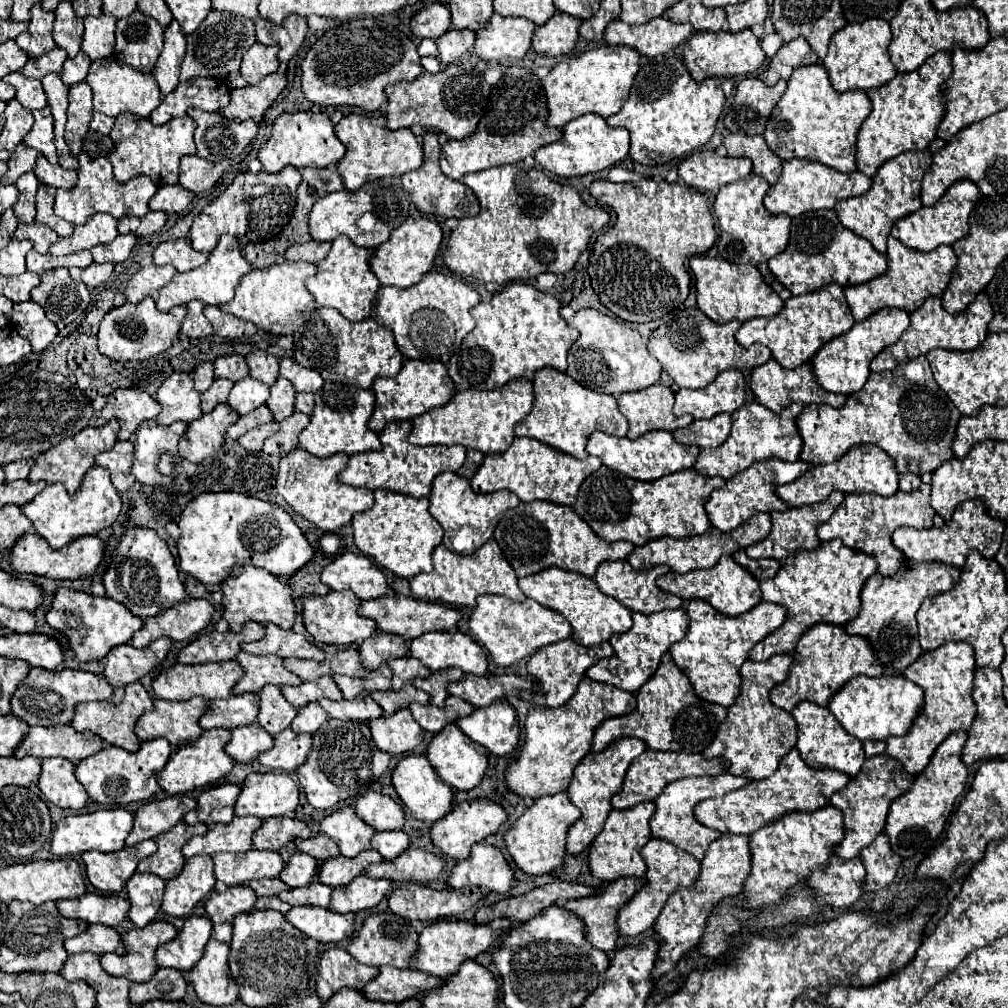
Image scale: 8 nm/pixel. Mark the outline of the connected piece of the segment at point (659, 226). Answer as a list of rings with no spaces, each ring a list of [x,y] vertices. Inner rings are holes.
[[[596,179],[590,193],[598,203],[616,211],[616,225],[598,235],[588,265],[600,301],[632,323],[656,321],[678,309],[690,293],[688,259],[708,251],[716,241],[706,195],[682,183],[656,183],[654,179],[640,179],[636,185]]]

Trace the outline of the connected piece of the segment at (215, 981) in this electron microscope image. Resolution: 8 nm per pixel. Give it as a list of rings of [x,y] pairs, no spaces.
[[[210,939],[202,959],[188,973],[188,979],[192,981],[194,991],[202,1003],[224,1007],[238,999],[238,987],[228,971],[228,953],[228,943]]]

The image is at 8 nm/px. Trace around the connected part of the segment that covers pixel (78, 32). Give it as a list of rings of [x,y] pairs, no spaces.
[[[60,3],[56,9],[56,21],[54,21],[54,41],[60,49],[68,53],[72,59],[80,51],[80,39],[84,31],[84,21],[76,17],[72,11],[72,3]]]

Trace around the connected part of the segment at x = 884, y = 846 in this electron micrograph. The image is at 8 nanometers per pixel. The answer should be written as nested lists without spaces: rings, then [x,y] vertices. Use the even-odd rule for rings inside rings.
[[[886,833],[878,835],[878,839],[874,839],[874,843],[870,843],[870,847],[864,847],[860,853],[864,865],[866,865],[866,891],[878,891],[884,889],[886,885],[892,883],[902,857],[898,857],[898,853],[892,851],[890,847],[890,839],[886,839]]]

